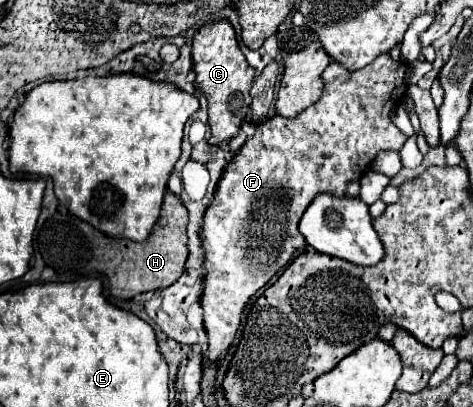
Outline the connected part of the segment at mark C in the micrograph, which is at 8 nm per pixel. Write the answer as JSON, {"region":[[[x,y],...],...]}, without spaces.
{"region":[[[217,19],[201,27],[193,37],[193,69],[197,73],[195,87],[207,97],[209,103],[209,143],[219,145],[225,139],[231,139],[239,133],[245,113],[251,105],[251,85],[255,79],[255,69],[247,63],[245,55],[239,49],[237,35],[233,25],[227,19]]]}

